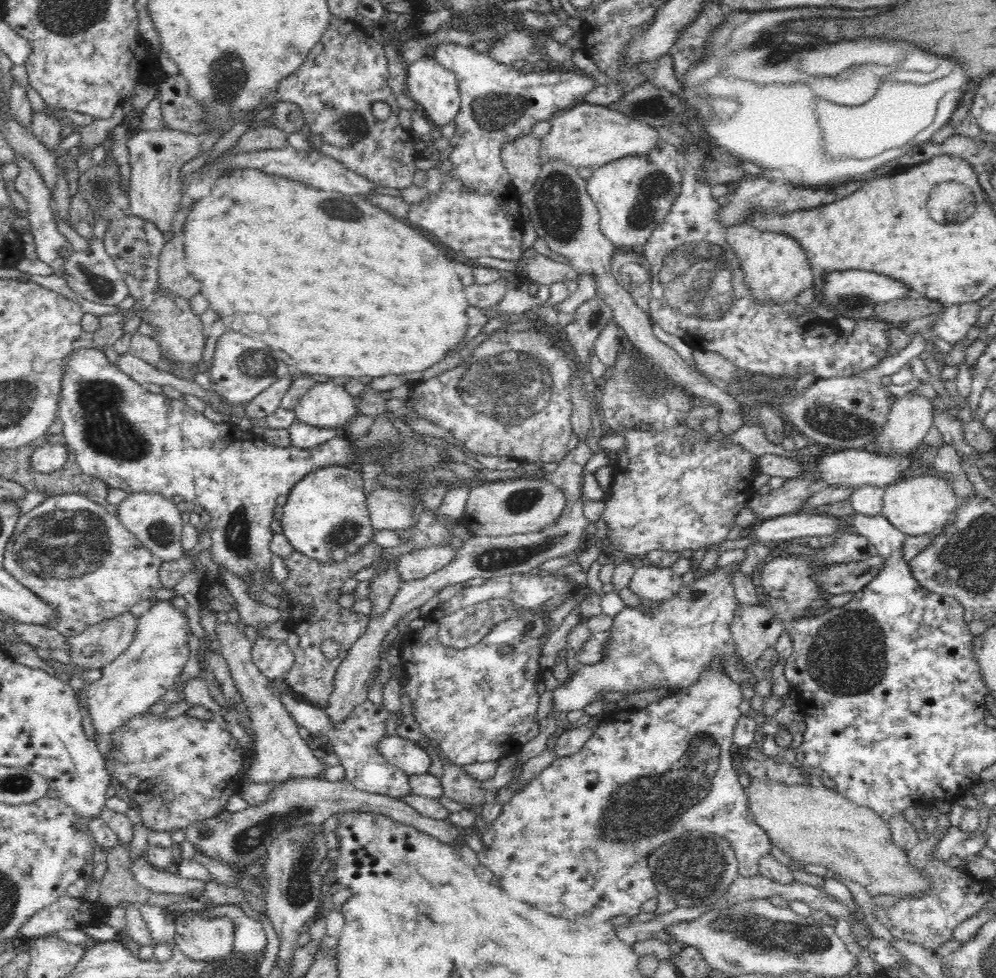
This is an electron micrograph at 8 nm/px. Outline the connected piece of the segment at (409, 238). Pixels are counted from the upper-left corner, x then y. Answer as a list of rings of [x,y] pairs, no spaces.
[[[254,169],[226,172],[217,180],[208,197],[194,202],[192,211],[184,222],[182,231],[187,270],[192,278],[201,283],[199,293],[204,295],[209,307],[222,319],[226,330],[240,332],[266,343],[273,350],[272,355],[288,365],[290,375],[296,372],[307,373],[317,378],[334,380],[336,376],[359,379],[362,376],[378,378],[388,374],[420,372],[442,362],[450,348],[467,338],[470,320],[466,316],[466,310],[471,304],[464,293],[467,275],[463,267],[449,260],[443,249],[439,249],[436,243],[420,230],[412,228],[404,219],[391,216],[376,205],[373,206],[363,196],[346,196],[317,190],[285,177],[254,172]]]

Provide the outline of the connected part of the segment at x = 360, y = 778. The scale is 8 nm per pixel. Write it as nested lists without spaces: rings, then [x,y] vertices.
[[[279,689],[279,691],[282,692],[280,700],[306,736],[320,739],[334,747],[334,753],[345,769],[344,780],[351,782],[358,790],[389,796],[400,801],[404,796],[412,793],[412,787],[408,782],[410,775],[389,764],[379,752],[380,742],[385,737],[386,722],[390,720],[391,714],[384,705],[370,700],[363,702],[352,710],[351,716],[348,716],[346,720],[333,726],[324,708],[302,698],[294,698],[286,690]]]

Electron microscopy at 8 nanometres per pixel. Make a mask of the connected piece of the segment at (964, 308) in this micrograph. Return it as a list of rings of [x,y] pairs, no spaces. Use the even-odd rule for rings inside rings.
[[[976,302],[945,306],[927,334],[937,335],[954,345],[964,339],[968,330],[978,321],[978,316],[980,304]]]

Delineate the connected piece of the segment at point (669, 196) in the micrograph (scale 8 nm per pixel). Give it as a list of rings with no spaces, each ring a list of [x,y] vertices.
[[[663,142],[646,155],[631,155],[594,168],[586,189],[599,211],[600,231],[614,246],[641,249],[655,228],[662,226],[681,192],[682,172],[678,168],[678,150]]]

